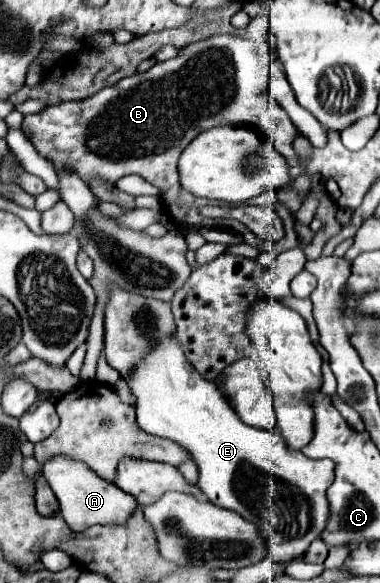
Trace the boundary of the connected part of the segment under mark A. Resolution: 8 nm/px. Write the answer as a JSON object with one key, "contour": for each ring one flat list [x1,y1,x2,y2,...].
{"contour":[[65,455,53,457,43,465,43,477,49,483,51,491,55,493,61,509,61,517,69,525,71,531,85,531,93,525,105,523,125,523,129,515,135,511,137,501,121,491,115,483,101,479,95,471,91,471,85,463,73,461]]}

